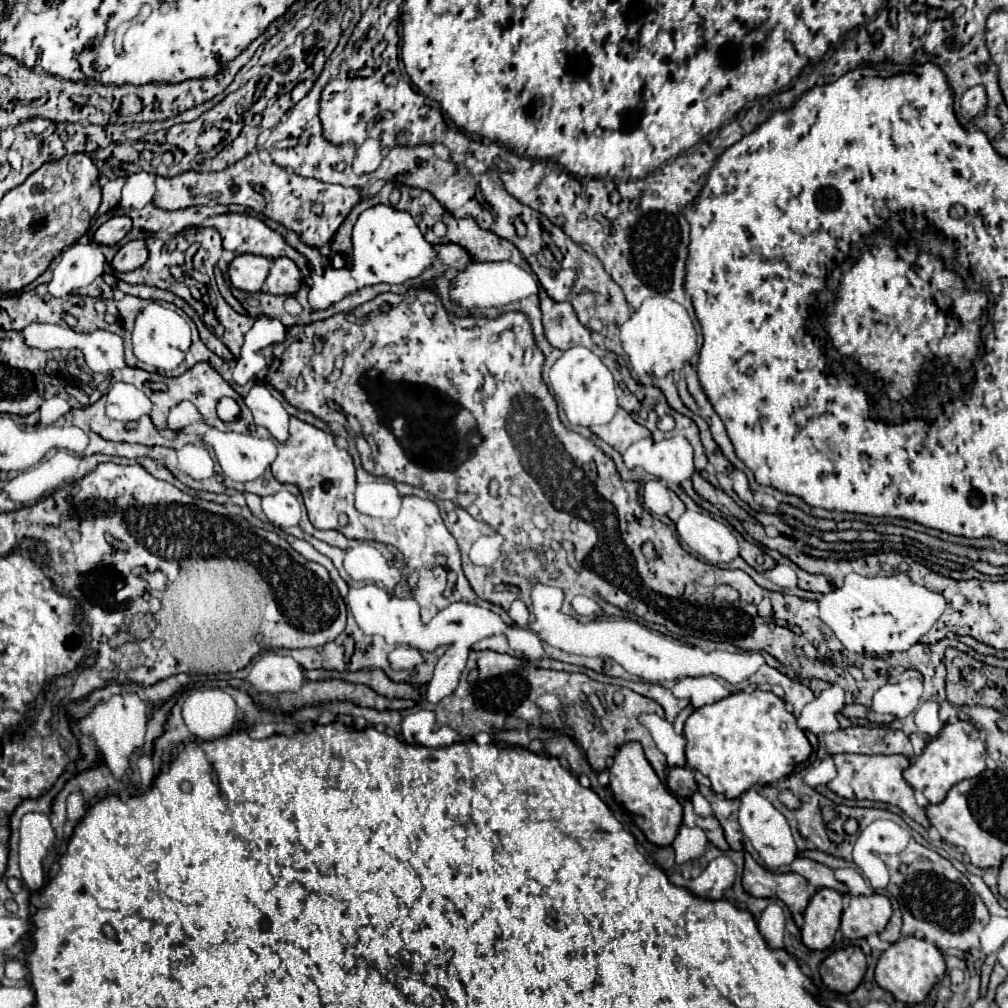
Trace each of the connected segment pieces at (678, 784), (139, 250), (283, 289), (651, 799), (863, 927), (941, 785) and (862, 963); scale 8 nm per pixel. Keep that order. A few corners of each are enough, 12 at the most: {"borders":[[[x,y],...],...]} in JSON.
{"borders":[[[670,768],[668,788],[682,798],[698,790],[690,768]],[[132,240],[116,252],[110,264],[130,272],[148,260],[144,240]],[[290,258],[272,262],[264,292],[294,296],[302,286]],[[638,742],[620,746],[608,772],[614,800],[646,840],[670,846],[682,806]],[[882,894],[854,896],[842,914],[848,940],[880,934],[892,916]],[[946,724],[904,780],[940,804],[954,784],[984,772],[978,730]],[[858,946],[820,964],[822,982],[838,994],[858,988],[866,956]]]}

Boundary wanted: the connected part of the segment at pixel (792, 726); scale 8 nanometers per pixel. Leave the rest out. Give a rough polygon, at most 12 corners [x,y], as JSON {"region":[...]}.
{"region":[[736,692],[684,722],[688,766],[738,798],[812,752],[784,702]]}

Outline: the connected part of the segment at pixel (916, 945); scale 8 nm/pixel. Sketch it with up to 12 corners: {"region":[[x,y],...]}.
{"region":[[920,938],[894,942],[876,984],[908,1006],[944,978],[944,956]]}

